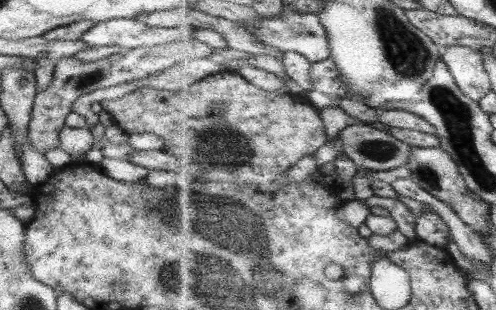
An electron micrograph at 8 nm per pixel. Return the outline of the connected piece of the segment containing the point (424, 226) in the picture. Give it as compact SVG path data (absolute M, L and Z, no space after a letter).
M424 204L424 213L416 222L416 233L418 240L444 248L452 237L450 226L430 208L430 204Z

